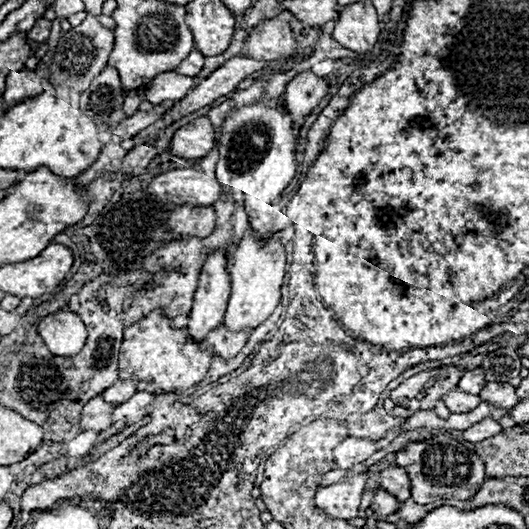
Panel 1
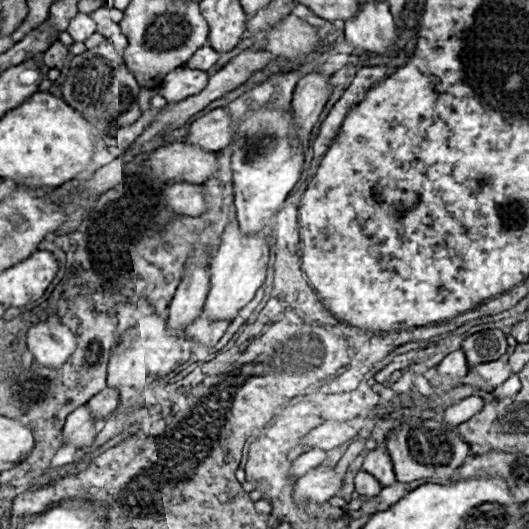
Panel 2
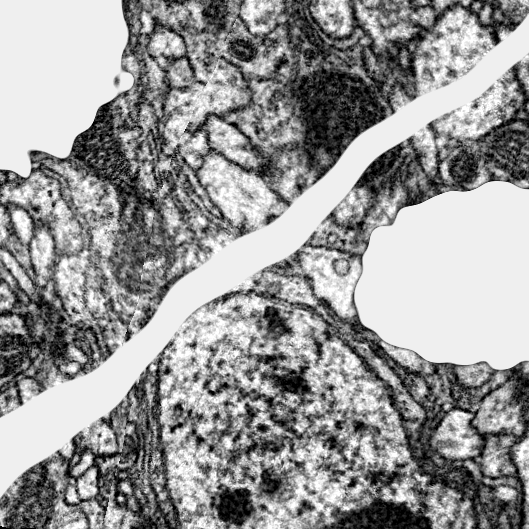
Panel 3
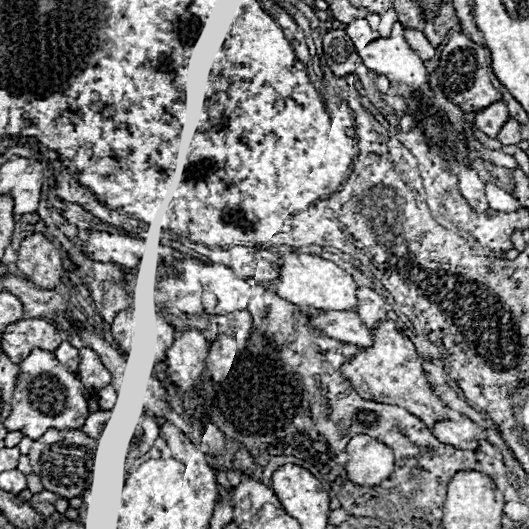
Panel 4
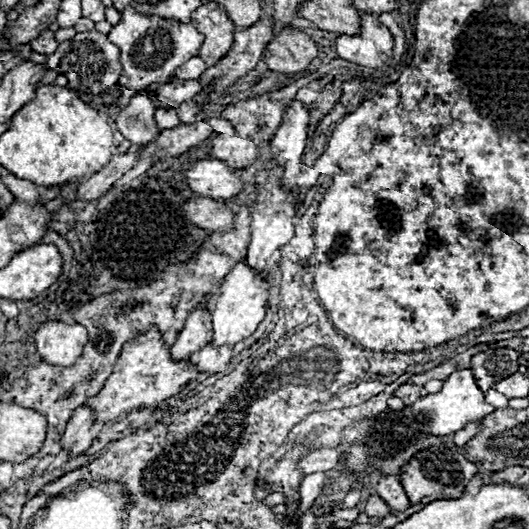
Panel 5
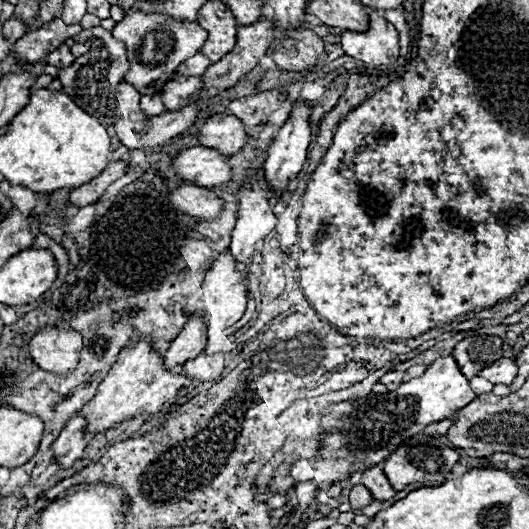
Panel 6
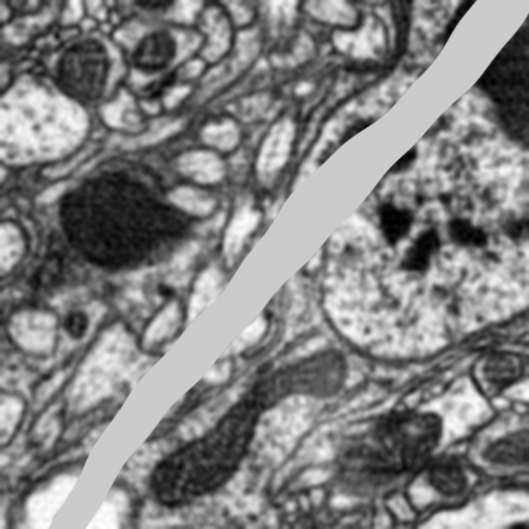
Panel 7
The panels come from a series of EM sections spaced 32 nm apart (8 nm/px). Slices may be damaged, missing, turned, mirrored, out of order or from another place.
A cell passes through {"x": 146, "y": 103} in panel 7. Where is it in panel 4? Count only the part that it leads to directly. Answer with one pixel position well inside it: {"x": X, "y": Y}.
{"x": 108, "y": 396}

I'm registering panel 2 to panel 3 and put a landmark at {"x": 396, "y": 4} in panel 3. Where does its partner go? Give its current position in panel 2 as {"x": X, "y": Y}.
{"x": 3, "y": 220}

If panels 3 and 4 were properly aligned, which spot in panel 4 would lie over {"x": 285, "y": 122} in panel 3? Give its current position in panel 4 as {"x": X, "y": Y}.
{"x": 298, "y": 367}

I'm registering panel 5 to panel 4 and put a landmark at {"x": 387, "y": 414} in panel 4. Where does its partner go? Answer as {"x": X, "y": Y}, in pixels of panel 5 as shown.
{"x": 104, "y": 363}

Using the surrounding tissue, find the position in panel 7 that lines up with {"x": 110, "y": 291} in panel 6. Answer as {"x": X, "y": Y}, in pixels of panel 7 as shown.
{"x": 83, "y": 266}

